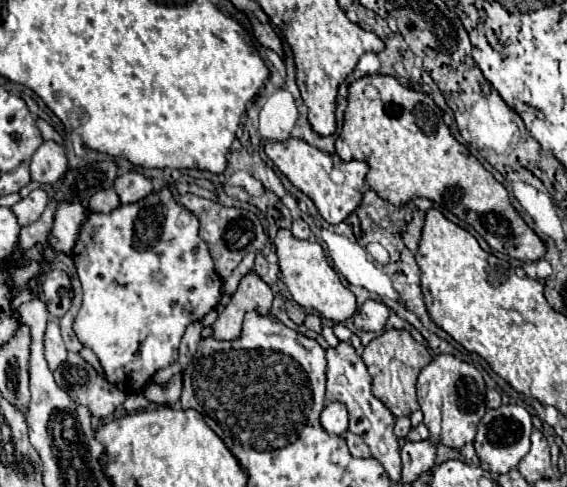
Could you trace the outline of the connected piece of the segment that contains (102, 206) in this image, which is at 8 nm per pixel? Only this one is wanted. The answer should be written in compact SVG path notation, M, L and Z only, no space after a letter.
M113 189L97 191L97 195L93 195L93 199L89 199L89 211L91 213L109 213L115 207L119 207L119 197Z

